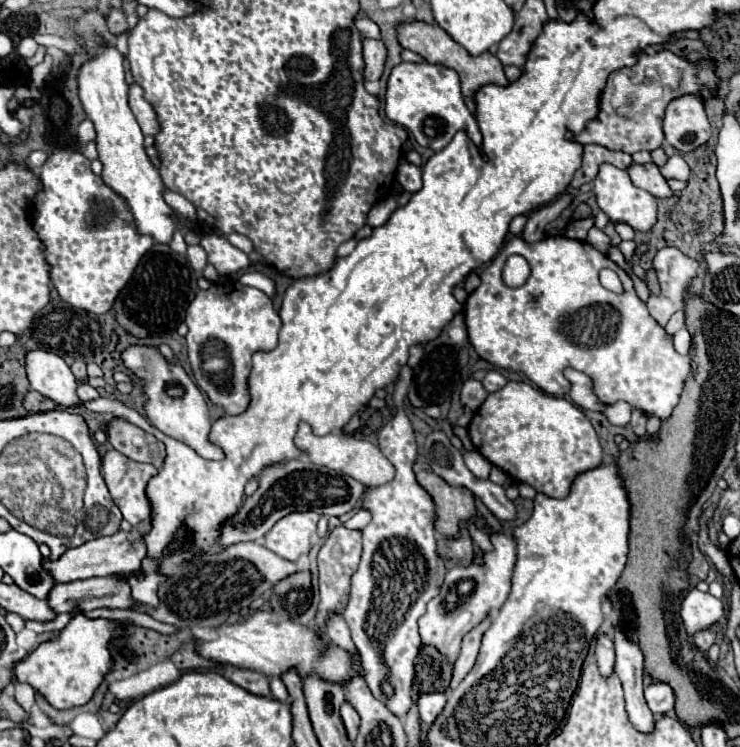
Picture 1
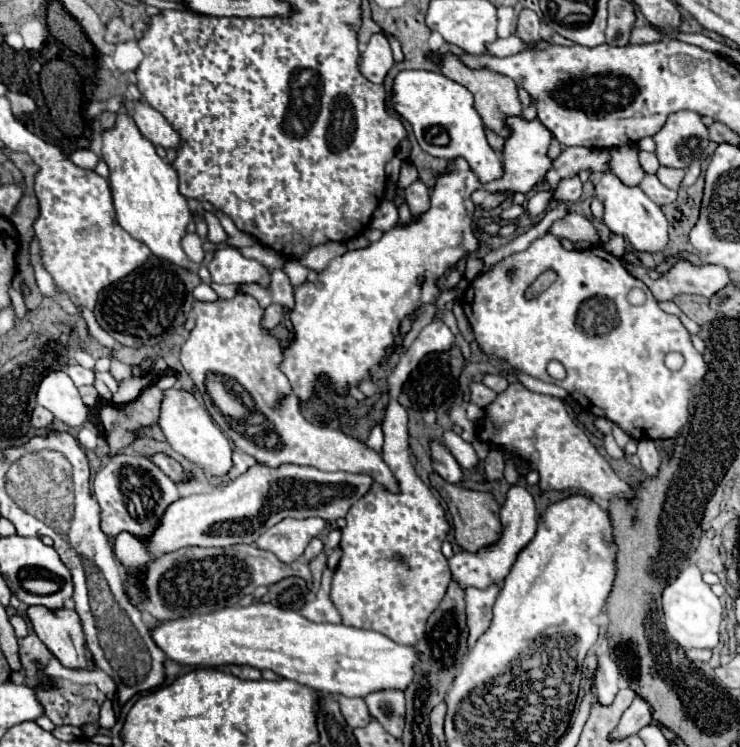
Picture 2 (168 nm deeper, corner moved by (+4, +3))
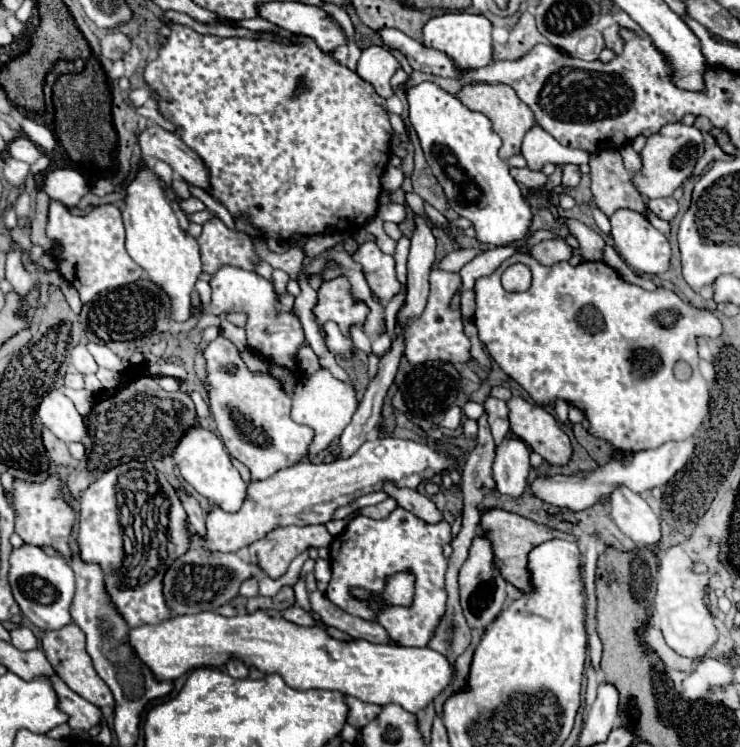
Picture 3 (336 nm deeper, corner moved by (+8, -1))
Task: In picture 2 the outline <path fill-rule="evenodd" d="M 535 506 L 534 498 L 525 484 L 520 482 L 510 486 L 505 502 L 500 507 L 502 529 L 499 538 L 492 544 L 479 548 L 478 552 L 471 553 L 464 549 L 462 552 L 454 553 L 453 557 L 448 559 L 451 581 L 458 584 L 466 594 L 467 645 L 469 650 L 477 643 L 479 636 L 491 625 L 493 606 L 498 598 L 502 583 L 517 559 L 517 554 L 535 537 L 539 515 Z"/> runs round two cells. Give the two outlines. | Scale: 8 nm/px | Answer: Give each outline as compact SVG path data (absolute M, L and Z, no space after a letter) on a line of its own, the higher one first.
M520 482L510 486L505 502L500 507L501 535L492 544L479 548L478 552L471 553L464 549L462 552L454 553L453 557L448 559L451 581L464 591L468 587L477 589L486 589L493 585L502 587L517 559L517 554L535 537L539 515L535 506L534 498L525 484Z
M493 585L486 589L468 587L465 589L466 626L468 649L477 643L479 636L491 625L492 609L498 598L500 587Z

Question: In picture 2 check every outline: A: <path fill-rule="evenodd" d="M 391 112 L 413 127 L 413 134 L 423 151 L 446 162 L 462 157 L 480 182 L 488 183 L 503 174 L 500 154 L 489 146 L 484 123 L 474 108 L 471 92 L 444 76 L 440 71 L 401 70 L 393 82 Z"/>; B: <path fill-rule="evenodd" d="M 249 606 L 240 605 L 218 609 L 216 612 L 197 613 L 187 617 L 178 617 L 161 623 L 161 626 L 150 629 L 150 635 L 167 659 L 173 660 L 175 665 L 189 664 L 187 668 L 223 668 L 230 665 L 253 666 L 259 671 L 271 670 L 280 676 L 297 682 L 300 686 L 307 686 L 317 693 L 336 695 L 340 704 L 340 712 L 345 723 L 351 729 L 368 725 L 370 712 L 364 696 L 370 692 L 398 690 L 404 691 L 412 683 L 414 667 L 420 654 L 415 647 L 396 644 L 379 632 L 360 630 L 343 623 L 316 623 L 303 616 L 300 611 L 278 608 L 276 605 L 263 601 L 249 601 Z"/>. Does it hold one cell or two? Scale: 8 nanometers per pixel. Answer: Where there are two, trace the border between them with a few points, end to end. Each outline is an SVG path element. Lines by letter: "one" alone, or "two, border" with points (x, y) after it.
A: one
B: two, border (336, 695), (350, 696), (363, 697)

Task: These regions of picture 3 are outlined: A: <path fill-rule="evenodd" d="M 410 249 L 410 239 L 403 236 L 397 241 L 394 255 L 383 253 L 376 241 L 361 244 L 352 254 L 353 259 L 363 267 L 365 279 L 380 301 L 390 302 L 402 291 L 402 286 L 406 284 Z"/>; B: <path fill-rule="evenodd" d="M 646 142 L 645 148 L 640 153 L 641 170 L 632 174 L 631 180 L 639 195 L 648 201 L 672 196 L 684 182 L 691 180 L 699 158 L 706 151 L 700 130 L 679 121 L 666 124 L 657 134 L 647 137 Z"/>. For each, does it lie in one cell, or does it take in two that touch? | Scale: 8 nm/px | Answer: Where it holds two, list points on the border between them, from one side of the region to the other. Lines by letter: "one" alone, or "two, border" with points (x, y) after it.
A: two, border (394, 255), (397, 279), (402, 285)
B: one

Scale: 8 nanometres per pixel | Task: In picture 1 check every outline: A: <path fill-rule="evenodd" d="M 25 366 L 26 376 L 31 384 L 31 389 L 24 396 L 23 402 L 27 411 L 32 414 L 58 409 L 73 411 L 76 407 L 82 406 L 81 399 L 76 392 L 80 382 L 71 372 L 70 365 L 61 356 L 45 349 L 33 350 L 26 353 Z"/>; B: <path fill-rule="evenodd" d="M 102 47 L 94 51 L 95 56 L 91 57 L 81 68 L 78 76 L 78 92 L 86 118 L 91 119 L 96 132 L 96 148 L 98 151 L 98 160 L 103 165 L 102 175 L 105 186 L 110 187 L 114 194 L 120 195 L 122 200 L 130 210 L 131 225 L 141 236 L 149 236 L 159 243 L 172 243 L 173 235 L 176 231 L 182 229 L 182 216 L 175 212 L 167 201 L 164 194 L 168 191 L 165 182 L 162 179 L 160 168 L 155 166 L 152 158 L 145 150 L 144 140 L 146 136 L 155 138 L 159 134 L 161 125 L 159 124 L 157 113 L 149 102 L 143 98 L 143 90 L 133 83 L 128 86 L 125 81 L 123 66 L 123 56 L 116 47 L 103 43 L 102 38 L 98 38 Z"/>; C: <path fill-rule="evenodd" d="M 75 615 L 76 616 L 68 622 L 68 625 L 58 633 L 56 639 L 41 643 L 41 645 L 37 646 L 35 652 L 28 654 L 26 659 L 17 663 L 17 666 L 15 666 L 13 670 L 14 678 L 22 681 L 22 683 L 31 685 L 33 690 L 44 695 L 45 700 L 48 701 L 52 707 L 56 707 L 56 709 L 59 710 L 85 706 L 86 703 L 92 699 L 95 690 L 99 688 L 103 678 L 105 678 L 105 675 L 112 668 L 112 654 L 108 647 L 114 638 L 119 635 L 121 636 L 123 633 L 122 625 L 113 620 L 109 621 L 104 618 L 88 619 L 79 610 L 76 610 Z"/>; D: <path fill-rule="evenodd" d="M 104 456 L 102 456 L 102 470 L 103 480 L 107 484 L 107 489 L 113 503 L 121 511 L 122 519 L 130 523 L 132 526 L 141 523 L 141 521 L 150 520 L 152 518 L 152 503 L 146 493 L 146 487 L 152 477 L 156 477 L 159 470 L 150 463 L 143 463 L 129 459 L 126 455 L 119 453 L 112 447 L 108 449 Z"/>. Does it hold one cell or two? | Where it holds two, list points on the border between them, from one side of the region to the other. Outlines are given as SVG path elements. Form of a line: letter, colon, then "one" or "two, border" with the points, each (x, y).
A: two, border (31, 389), (49, 398), (59, 408)
B: two, border (129, 86), (127, 92), (128, 107), (140, 129), (146, 135)
C: one
D: one

